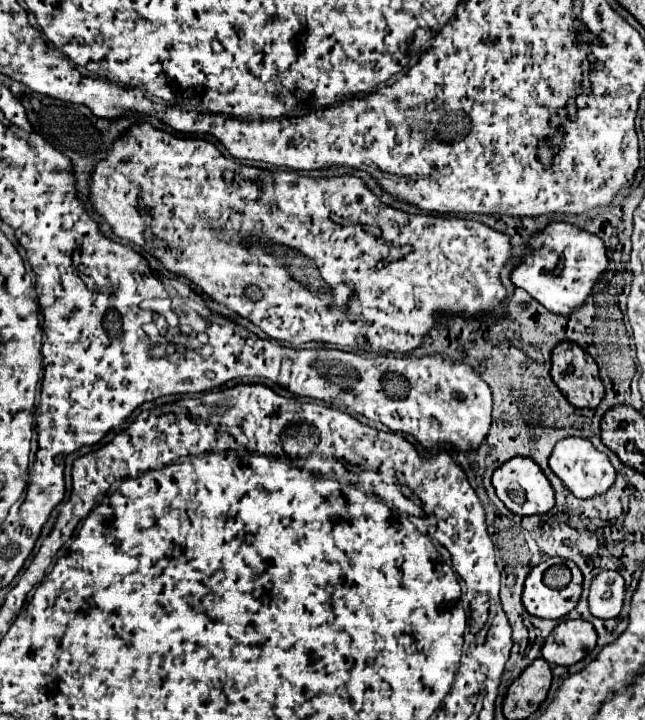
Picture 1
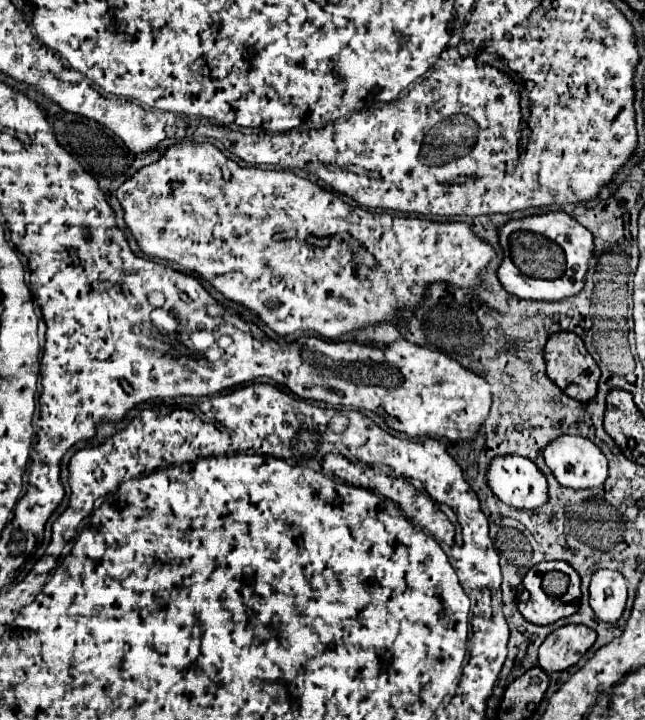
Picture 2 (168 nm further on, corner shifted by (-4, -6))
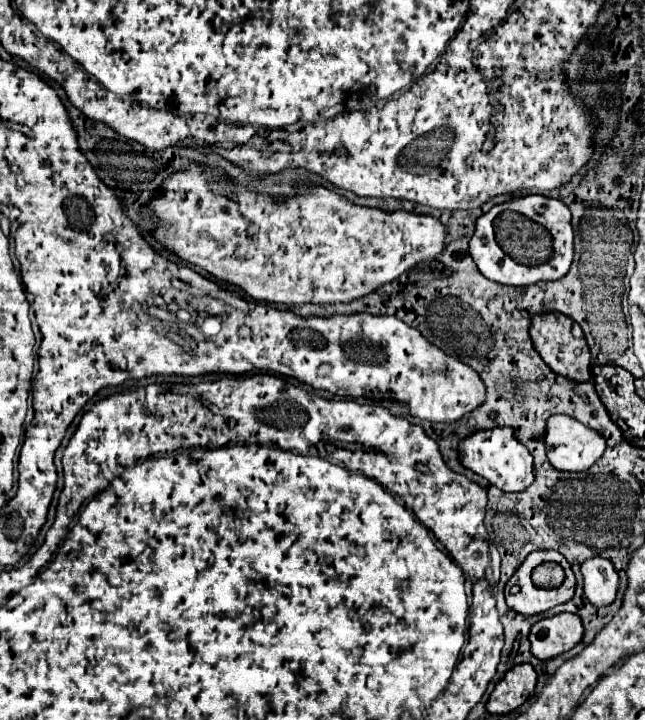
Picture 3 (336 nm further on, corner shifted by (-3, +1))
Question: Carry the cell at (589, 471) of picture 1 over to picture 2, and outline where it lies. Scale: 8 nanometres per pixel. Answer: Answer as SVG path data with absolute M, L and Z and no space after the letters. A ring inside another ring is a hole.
M562 435L562 437L554 439L546 447L544 459L546 459L546 465L550 467L550 471L554 473L554 477L558 479L558 483L564 485L564 487L598 489L606 483L606 475L608 475L606 455L592 441L588 441L580 435Z

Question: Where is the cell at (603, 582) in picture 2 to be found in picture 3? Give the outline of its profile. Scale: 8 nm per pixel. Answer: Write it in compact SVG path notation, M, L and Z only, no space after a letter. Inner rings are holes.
M601 556L589 558L581 564L581 574L585 596L593 606L609 606L615 600L619 576L609 560Z

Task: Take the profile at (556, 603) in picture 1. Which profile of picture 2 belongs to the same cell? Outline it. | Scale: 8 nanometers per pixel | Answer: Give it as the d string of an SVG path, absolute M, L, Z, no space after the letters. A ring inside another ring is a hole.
M550 561L534 565L520 585L518 609L534 625L556 623L558 619L576 613L578 605L580 605L580 575L566 561ZM554 569L570 577L570 587L562 597L550 597L542 589L542 575Z

